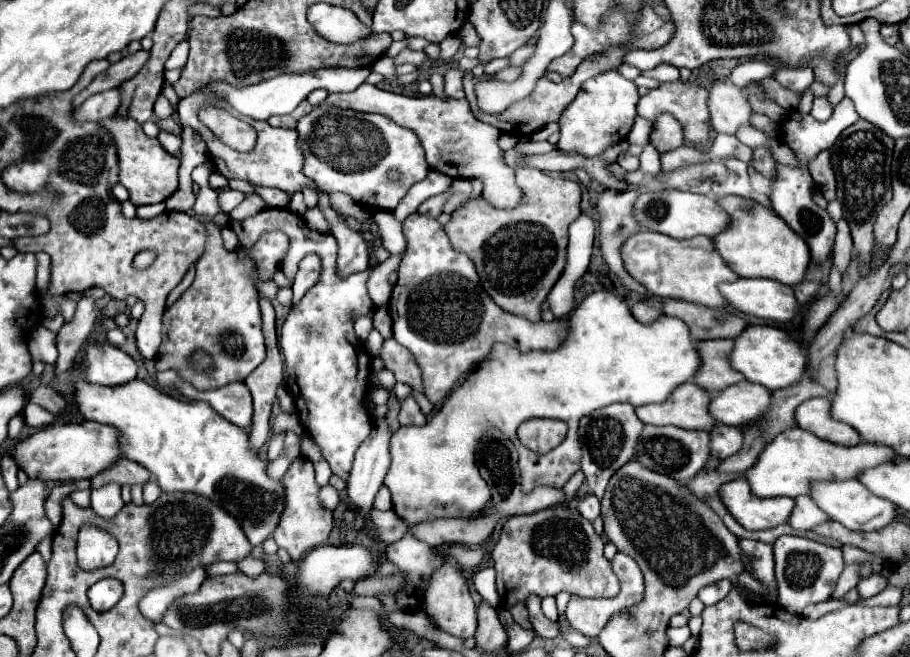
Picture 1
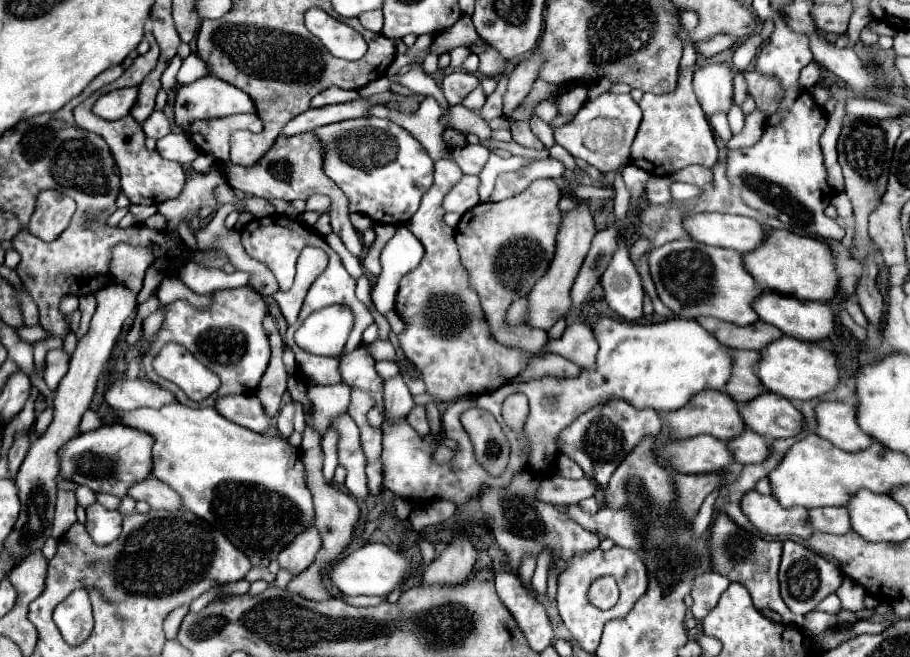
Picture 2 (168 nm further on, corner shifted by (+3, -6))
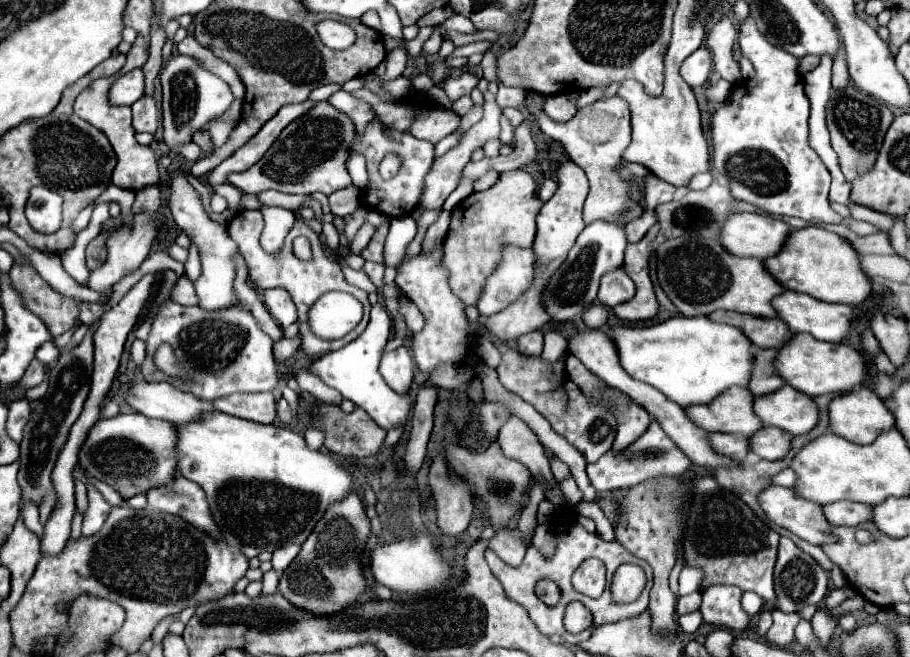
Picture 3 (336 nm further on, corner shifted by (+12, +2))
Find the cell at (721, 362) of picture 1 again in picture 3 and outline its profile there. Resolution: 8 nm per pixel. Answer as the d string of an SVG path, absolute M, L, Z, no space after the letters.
M758 350L754 358L754 372L752 380L748 384L750 392L754 396L764 396L780 390L786 382L782 376L778 376L774 368L774 358L778 356L778 350Z

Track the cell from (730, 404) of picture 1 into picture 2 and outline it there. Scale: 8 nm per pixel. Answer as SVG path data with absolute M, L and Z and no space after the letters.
M763 392L757 400L739 406L745 428L761 434L763 438L787 438L799 434L804 425L803 416L797 406L771 392Z

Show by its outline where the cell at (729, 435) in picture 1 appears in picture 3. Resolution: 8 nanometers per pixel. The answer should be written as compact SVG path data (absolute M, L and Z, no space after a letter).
M766 426L750 438L750 450L764 460L780 460L790 452L792 438L776 426Z

